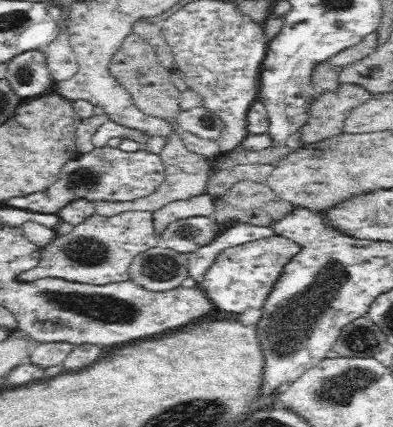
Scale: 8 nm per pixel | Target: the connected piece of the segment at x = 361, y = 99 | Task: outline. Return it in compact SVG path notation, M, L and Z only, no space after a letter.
M340 83L333 90L319 90L318 95L310 99L305 115L305 124L299 129L302 145L324 143L325 140L341 134L345 117L359 105L370 101L374 93L362 84Z

